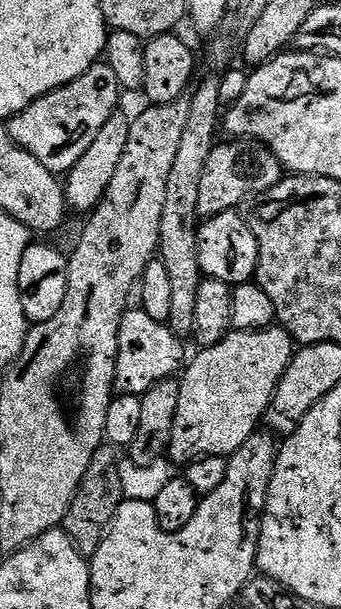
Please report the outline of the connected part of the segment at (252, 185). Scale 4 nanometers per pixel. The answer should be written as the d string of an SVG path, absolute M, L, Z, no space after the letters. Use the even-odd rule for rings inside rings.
M227 139L227 142L216 144L209 155L209 163L205 163L205 171L201 175L201 187L197 187L197 211L200 218L216 217L222 213L230 213L240 208L246 197L268 193L276 183L283 180L285 170L272 149L263 142L254 139Z

